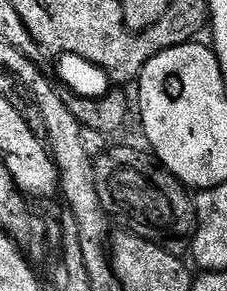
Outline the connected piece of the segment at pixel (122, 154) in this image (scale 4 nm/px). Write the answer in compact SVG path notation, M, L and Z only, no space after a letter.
M113 147L110 151L103 152L101 156L99 154L96 156L93 172L95 189L99 189L99 201L103 201L103 209L114 224L121 223L117 225L132 235L138 235L159 245L172 255L184 256L190 250L193 234L197 232L197 208L194 200L171 172L166 171L156 158L142 151L136 151L133 147Z

